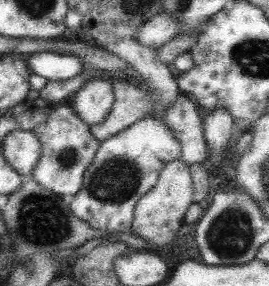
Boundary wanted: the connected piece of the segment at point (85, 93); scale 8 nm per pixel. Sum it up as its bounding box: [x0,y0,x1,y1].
[67,77,114,125]

